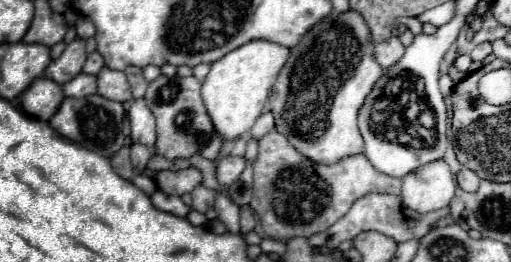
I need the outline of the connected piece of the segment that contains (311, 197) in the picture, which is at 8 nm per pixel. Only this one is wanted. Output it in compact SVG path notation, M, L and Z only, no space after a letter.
M272 130L258 142L258 158L254 160L254 196L250 208L262 220L260 224L268 236L290 240L294 236L314 236L328 230L328 226L340 220L352 204L366 194L378 192L400 196L400 188L400 178L380 174L364 154L324 166L304 158L282 134Z

